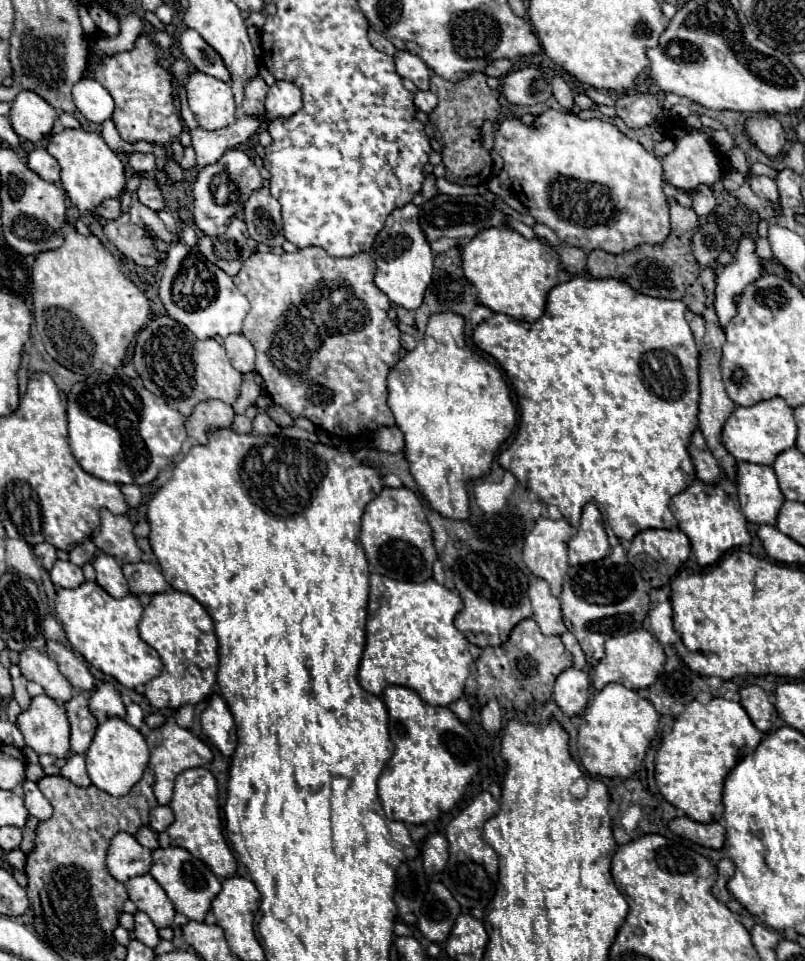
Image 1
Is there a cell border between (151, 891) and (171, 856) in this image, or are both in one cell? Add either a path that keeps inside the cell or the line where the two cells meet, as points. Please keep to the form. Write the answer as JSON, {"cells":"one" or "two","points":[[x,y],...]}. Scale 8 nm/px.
{"cells":"two","points":[[149,873],[152,877],[156,878],[156,881],[168,894],[177,912]]}

